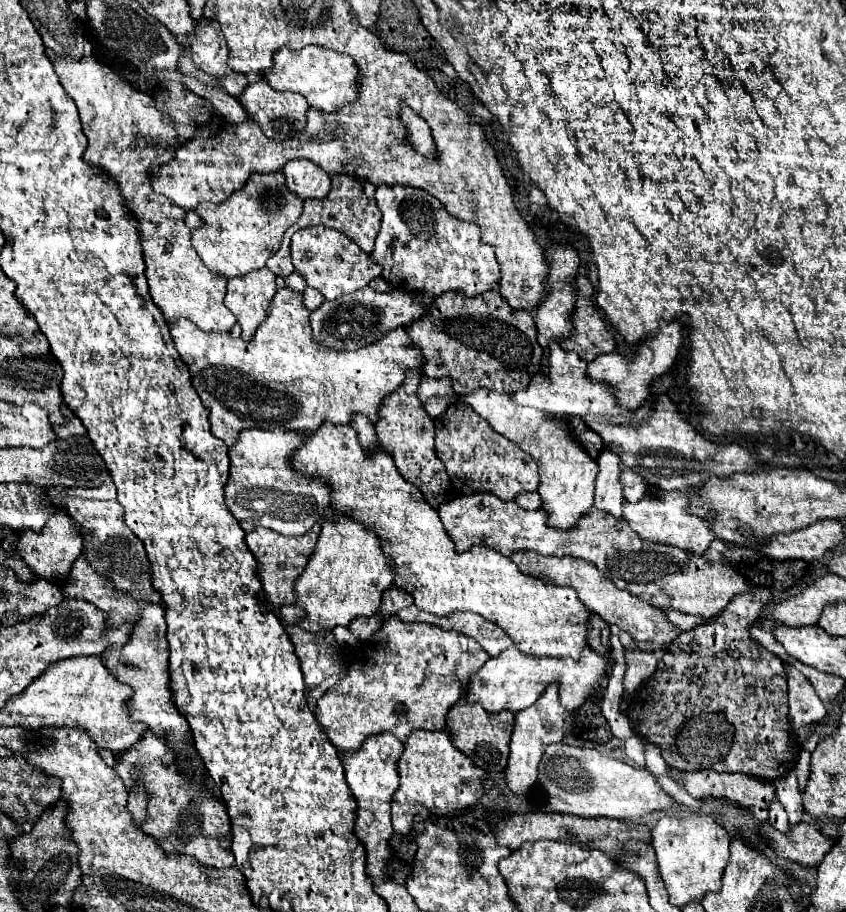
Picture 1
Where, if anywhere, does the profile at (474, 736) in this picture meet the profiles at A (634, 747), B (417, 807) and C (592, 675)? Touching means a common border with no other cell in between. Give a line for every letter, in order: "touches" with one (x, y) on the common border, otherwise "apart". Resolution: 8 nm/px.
A: apart
B: touches (464, 753)
C: touches (492, 712)

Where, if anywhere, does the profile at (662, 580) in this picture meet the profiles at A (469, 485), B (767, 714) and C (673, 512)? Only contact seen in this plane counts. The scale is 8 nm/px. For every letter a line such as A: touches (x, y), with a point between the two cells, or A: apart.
A: touches (488, 493)
B: touches (732, 598)
C: touches (663, 543)

